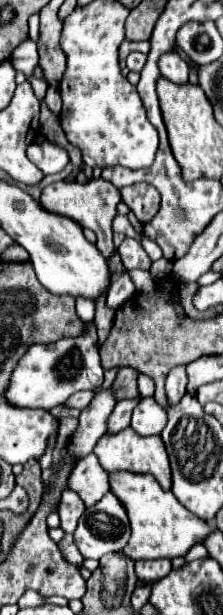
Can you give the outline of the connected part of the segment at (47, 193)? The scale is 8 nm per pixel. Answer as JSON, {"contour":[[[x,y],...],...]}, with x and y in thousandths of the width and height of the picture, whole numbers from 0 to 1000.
{"contour":[[[413,289],[377,299],[368,296],[323,296],[323,299],[251,296],[251,299],[224,299],[188,309],[188,319],[179,319],[170,328],[206,345],[242,345],[260,351],[305,351],[314,358],[350,361],[368,371],[404,371],[439,384],[448,410],[475,420],[493,420],[493,413],[511,410],[502,361],[520,354],[520,335],[538,332],[538,312],[511,299],[493,299],[466,289]]]}

